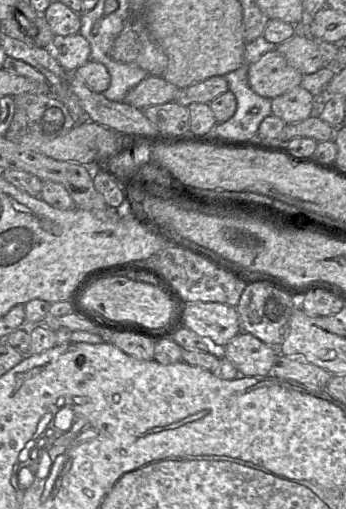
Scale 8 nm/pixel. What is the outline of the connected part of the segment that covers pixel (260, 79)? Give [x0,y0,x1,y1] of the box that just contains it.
[248,49,303,99]

